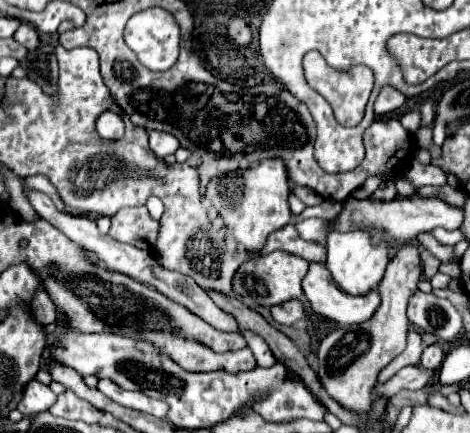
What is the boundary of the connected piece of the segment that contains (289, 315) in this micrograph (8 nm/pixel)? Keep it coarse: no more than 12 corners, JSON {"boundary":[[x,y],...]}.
{"boundary":[[292,299],[270,309],[280,325],[294,325],[304,317],[304,307]]}

